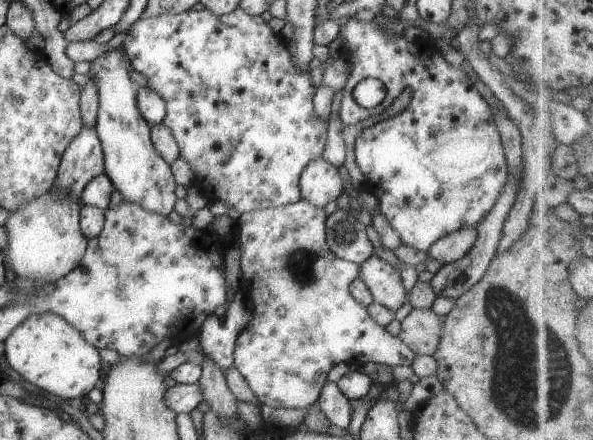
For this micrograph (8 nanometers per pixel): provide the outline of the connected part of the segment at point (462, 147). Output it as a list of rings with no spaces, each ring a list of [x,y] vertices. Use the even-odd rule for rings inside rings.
[[[350,17],[344,27],[339,29],[339,33],[344,40],[344,46],[340,51],[340,57],[346,58],[352,64],[349,78],[341,89],[342,98],[338,111],[339,119],[343,125],[356,125],[356,123],[363,124],[360,131],[361,134],[356,136],[354,143],[352,143],[352,149],[355,155],[355,163],[364,176],[364,183],[361,188],[374,195],[377,200],[376,211],[382,214],[382,217],[388,221],[392,229],[398,232],[401,244],[413,247],[417,250],[426,251],[434,241],[439,237],[448,235],[451,231],[460,228],[475,229],[480,223],[480,220],[484,217],[484,214],[487,214],[489,207],[492,207],[492,204],[495,202],[496,196],[500,193],[501,187],[504,185],[505,179],[508,175],[500,136],[496,131],[488,103],[486,103],[486,101],[480,96],[480,93],[474,88],[474,83],[466,77],[460,66],[450,67],[450,65],[447,65],[446,61],[443,59],[443,55],[439,53],[438,49],[435,49],[431,44],[430,39],[416,39],[413,42],[408,42],[404,39],[404,35],[390,37],[390,35],[386,35],[381,27],[376,25],[373,20],[371,22],[357,22],[353,17]],[[366,77],[375,77],[376,79],[379,79],[382,82],[384,91],[382,101],[371,108],[360,107],[359,105],[356,105],[354,99],[352,99],[352,89],[354,89],[354,85],[356,85],[358,81],[366,79]],[[402,91],[408,91],[408,93],[410,93],[410,99],[408,99],[406,107],[404,107],[400,113],[396,113],[396,115],[392,115],[392,117],[386,117],[386,119],[383,119],[382,115],[385,114],[384,109],[386,109],[386,107],[388,107],[392,101],[402,93]],[[428,131],[434,131],[434,153],[418,153],[418,151],[420,151],[420,143],[422,143],[420,137],[424,137],[424,133],[428,133]]]

